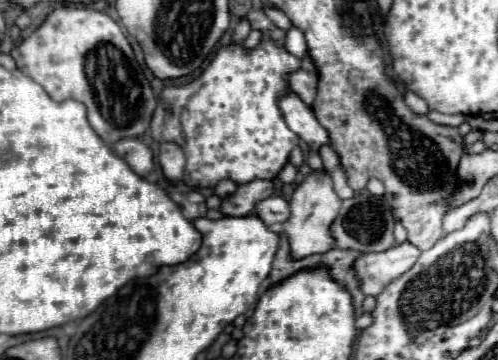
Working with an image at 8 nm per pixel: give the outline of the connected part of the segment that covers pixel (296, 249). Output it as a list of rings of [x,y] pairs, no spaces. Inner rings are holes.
[[[311,172],[293,192],[289,200],[289,208],[291,208],[291,216],[283,224],[283,228],[289,238],[291,258],[301,260],[311,254],[329,252],[335,244],[335,238],[331,236],[331,224],[335,222],[335,216],[339,214],[339,208],[341,208],[341,200],[333,190],[331,176],[327,172]]]

